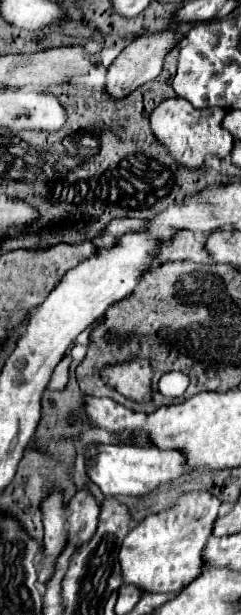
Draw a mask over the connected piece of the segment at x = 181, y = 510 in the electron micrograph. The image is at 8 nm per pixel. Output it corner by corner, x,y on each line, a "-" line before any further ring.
189,492
179,498
175,508
147,516
125,538
119,562
123,568
123,580
141,586
148,593
167,593
181,590
191,584
203,570
203,548
213,532
221,500
209,492

